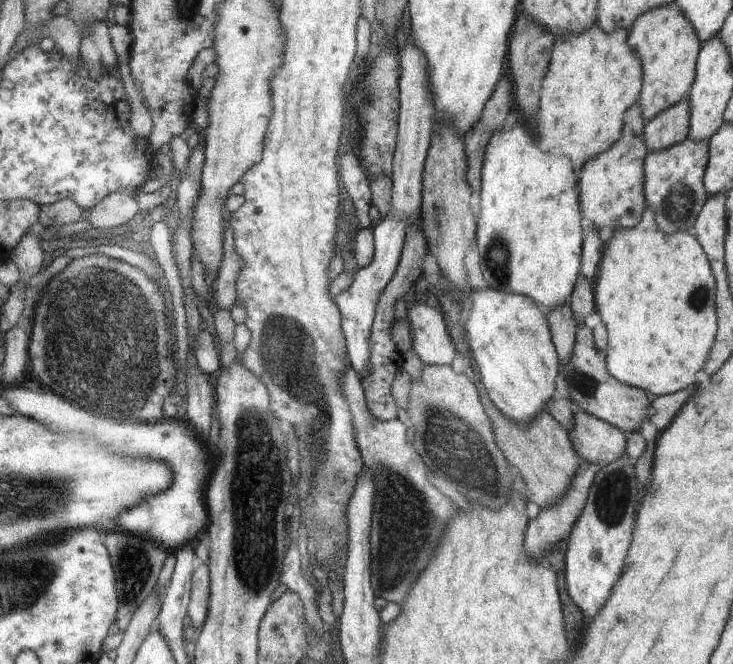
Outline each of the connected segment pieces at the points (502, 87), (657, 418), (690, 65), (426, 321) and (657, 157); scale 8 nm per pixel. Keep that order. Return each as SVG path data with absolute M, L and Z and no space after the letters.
M509 76L498 81L486 100L480 118L463 134L467 154L467 181L471 189L480 192L481 170L485 148L496 129L504 129L504 120L513 106L512 80Z
M692 385L675 393L658 395L650 402L647 420L652 422L658 431L665 431L682 408L682 405L688 402L689 396L696 393L698 388L698 386Z
M674 3L644 13L644 18L632 28L632 48L636 48L644 60L642 96L638 103L643 107L643 116L650 120L689 95L702 42L695 26Z
M415 304L408 310L411 344L422 363L450 365L456 349L447 330L444 315L433 307Z
M688 134L679 143L649 152L646 158L648 209L653 210L655 222L664 234L693 230L708 197L704 176L710 160L709 145L710 141L696 141Z

